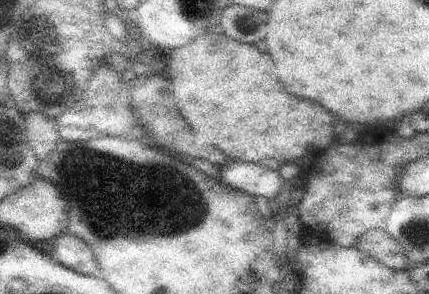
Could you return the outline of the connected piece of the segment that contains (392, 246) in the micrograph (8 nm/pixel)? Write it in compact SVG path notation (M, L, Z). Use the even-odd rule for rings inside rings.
M376 228L363 233L357 239L357 248L393 271L405 271L407 267L411 267L401 243L392 239L386 230Z

